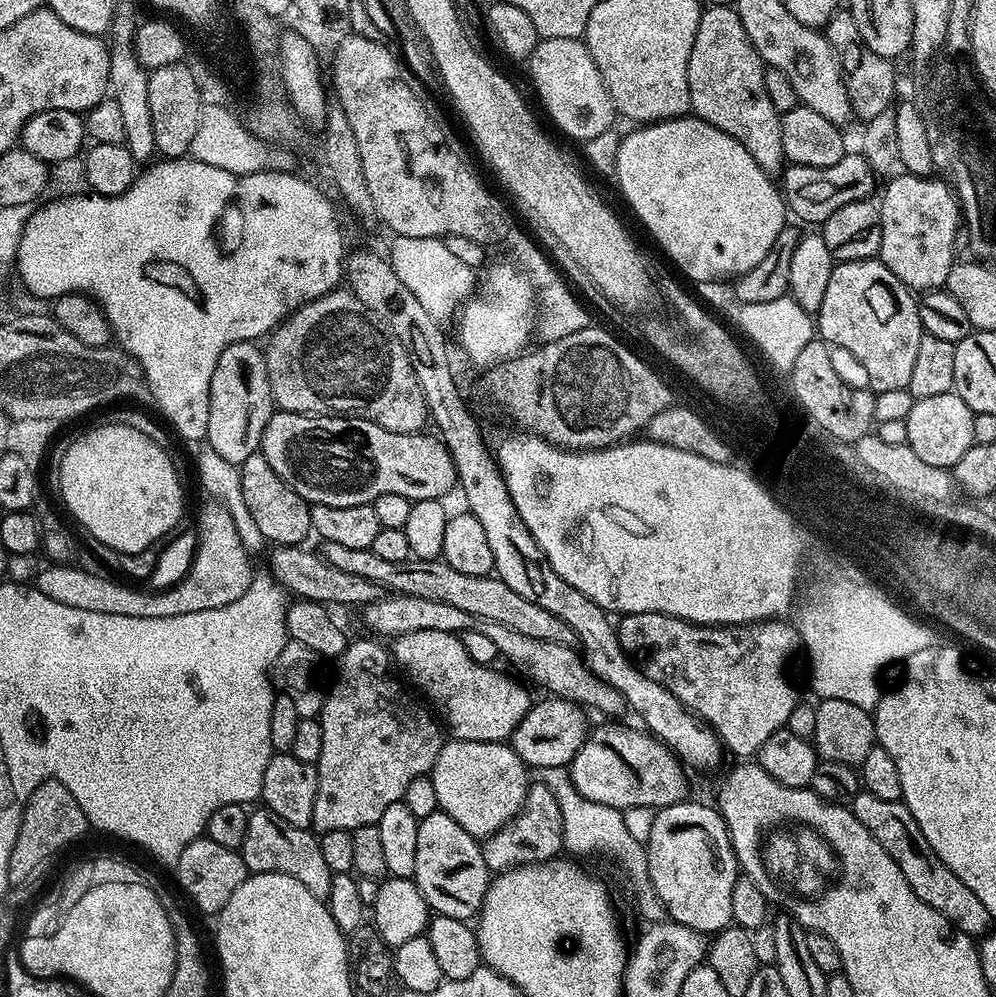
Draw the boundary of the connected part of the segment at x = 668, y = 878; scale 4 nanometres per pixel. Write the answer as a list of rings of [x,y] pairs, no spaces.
[[[685,798],[679,804],[671,804],[657,811],[654,831],[651,832],[646,845],[649,880],[671,923],[681,924],[695,932],[715,934],[732,924],[730,897],[734,895],[738,865],[723,816],[711,803],[691,804],[690,801],[691,799]]]

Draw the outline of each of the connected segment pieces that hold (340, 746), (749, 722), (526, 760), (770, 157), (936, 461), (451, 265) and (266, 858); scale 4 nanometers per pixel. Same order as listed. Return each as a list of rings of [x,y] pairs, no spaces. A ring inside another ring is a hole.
[[[353,639],[335,661],[336,681],[333,684],[331,681],[318,717],[322,726],[322,754],[315,762],[318,794],[314,798],[312,828],[320,834],[330,830],[351,832],[353,828],[376,825],[389,806],[403,801],[407,786],[431,773],[445,741],[440,736],[442,728],[437,717],[404,689],[405,681],[394,671],[391,651],[385,645],[383,648],[379,639],[368,639],[372,640]]]
[[[647,612],[646,614],[620,616],[618,623],[615,625],[615,629],[620,639],[622,650],[629,656],[637,668],[641,668],[643,672],[654,674],[661,684],[666,685],[670,690],[670,694],[674,694],[674,698],[678,698],[678,702],[680,702],[682,706],[689,708],[693,714],[700,717],[705,724],[710,725],[712,729],[716,731],[716,735],[719,736],[721,745],[723,745],[731,755],[733,752],[734,755],[740,756],[736,758],[752,758],[759,753],[761,746],[764,745],[772,734],[779,730],[779,728],[783,728],[787,725],[791,711],[794,710],[798,703],[796,684],[792,681],[792,671],[796,668],[796,659],[798,659],[799,656],[801,659],[802,645],[799,631],[797,631],[793,625],[791,628],[790,625],[784,623],[788,622],[783,622],[781,619],[777,618],[775,620],[764,620],[759,624],[742,624],[731,628],[709,628],[703,624],[691,624],[682,618]]]
[[[549,695],[548,700],[537,699],[527,714],[518,722],[512,731],[510,743],[512,748],[522,758],[522,762],[529,769],[565,768],[576,757],[576,751],[588,739],[590,723],[584,715],[585,709],[570,700],[562,700],[558,696]]]
[[[731,3],[705,7],[690,50],[688,89],[691,111],[710,126],[730,134],[758,162],[762,171],[783,173],[786,167],[782,150],[781,113],[777,112],[770,94],[766,94],[765,62],[750,42],[740,16]]]
[[[955,391],[916,400],[906,420],[907,444],[927,465],[950,470],[974,443],[974,420],[970,406]]]
[[[396,236],[393,239],[390,259],[392,268],[402,278],[402,282],[414,293],[414,298],[422,302],[422,307],[432,316],[445,318],[455,317],[464,301],[473,295],[478,284],[477,273],[466,262],[462,262],[451,250],[446,250],[443,239],[410,238]]]
[[[256,807],[248,813],[246,834],[238,850],[249,873],[277,872],[293,876],[306,886],[306,890],[310,890],[310,894],[314,894],[314,898],[327,901],[334,874],[322,859],[319,839],[309,829],[290,826],[290,822],[273,816],[267,808]]]

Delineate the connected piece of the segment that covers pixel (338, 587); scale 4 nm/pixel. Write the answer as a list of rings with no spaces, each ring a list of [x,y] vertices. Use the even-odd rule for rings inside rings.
[[[276,546],[268,556],[270,574],[293,597],[302,600],[317,600],[319,604],[347,604],[363,606],[379,600],[381,588],[370,578],[358,578],[358,574],[346,574],[346,570],[338,570],[338,566],[330,566],[319,551],[307,552],[304,546]]]

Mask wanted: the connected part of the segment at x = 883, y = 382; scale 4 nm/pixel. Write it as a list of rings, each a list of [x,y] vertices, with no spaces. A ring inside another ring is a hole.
[[[879,259],[845,260],[833,267],[818,313],[818,336],[833,349],[841,348],[842,351],[849,352],[860,363],[861,370],[868,375],[867,387],[873,393],[908,387],[910,373],[914,371],[914,361],[918,355],[918,342],[925,335],[920,324],[917,297],[911,288],[907,288],[898,277],[890,274],[890,270]]]

